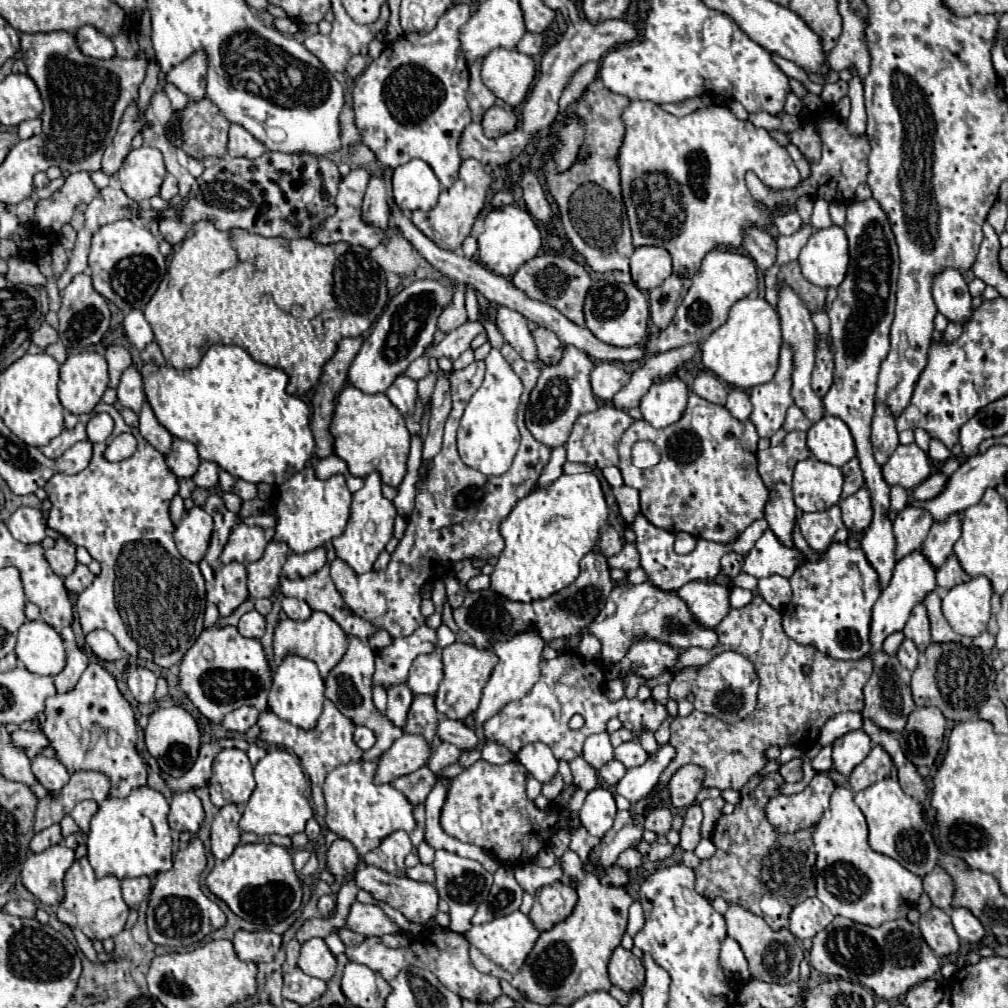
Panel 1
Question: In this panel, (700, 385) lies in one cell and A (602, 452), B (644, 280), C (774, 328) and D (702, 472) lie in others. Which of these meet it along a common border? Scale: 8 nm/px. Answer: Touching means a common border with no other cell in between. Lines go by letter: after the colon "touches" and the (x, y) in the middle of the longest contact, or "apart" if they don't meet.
A: apart
B: apart
C: touches (717, 376)
D: touches (705, 398)

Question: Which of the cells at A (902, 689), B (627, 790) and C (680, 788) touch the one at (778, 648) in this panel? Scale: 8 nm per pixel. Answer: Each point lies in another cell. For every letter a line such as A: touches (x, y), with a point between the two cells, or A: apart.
A: touches (866, 682)
B: touches (665, 768)
C: touches (687, 764)

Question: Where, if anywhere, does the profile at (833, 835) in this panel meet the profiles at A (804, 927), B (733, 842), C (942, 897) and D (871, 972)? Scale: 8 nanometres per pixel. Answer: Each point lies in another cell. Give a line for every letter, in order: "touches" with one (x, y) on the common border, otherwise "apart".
A: touches (825, 904)
B: touches (814, 845)
C: touches (922, 884)
D: touches (867, 924)

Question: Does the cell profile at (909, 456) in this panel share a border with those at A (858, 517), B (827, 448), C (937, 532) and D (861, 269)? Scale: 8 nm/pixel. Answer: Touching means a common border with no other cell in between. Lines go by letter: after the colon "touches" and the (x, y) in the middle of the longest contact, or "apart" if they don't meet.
A: apart
B: apart
C: apart
D: touches (884, 478)

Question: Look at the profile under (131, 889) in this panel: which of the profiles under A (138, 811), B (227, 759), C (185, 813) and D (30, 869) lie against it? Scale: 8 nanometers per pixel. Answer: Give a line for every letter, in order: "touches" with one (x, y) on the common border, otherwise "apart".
A: touches (135, 877)
B: apart
C: apart
D: apart

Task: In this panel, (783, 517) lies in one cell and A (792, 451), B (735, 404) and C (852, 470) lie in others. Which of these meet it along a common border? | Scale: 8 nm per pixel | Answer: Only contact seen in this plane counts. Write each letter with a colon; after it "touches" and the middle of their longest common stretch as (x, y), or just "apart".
A: touches (781, 480)
B: apart
C: apart

